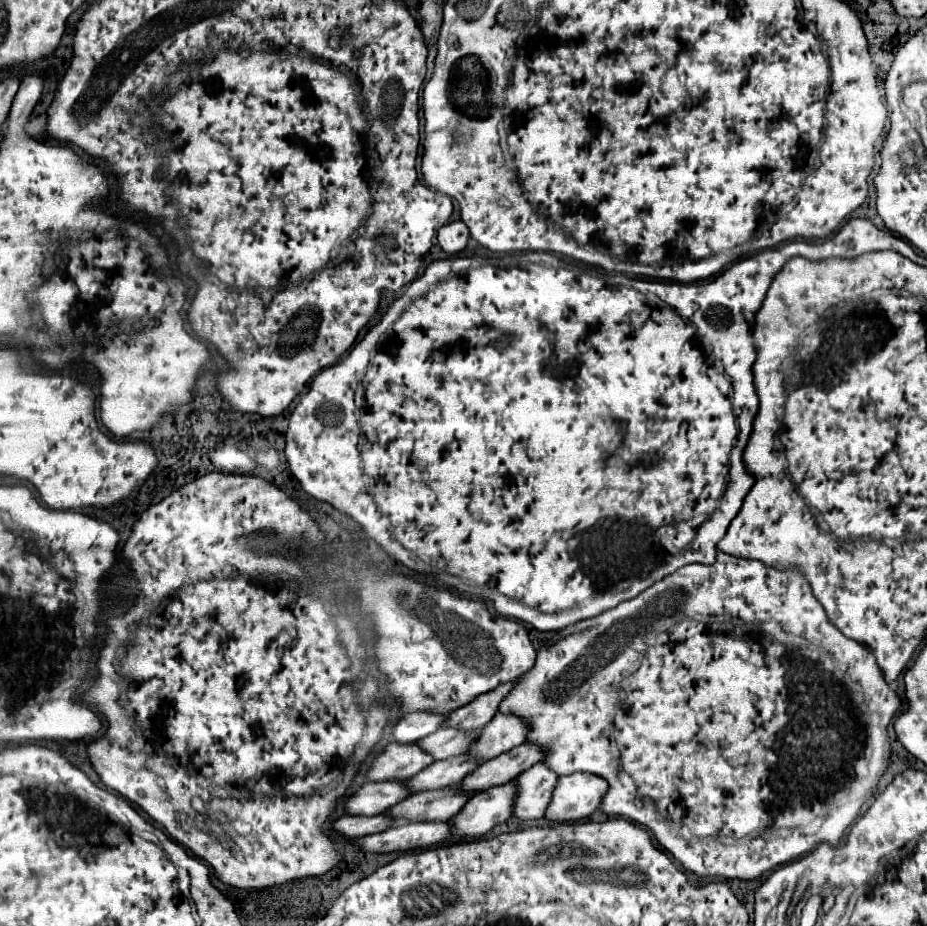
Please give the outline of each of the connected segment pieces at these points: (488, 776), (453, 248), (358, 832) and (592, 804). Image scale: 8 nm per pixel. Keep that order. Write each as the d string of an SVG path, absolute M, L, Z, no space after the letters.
M520 745L504 755L498 755L490 761L480 763L470 777L464 777L460 789L464 793L478 793L496 785L504 785L516 779L522 771L530 769L534 763L540 763L544 753L536 745Z
M462 221L448 223L448 225L444 225L444 227L438 231L438 243L440 243L440 247L442 247L446 253L450 253L450 255L460 253L460 251L466 247L468 237L470 237L468 227L466 227Z
M344 815L332 823L332 829L342 837L364 837L364 835L380 833L390 825L394 825L394 819L390 819L388 815L374 815L374 817Z
M572 773L556 781L552 791L552 801L546 809L546 819L552 823L570 823L590 817L604 793L608 783L592 773Z

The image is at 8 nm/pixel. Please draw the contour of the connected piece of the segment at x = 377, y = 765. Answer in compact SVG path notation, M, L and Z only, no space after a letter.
M390 743L384 747L382 753L378 753L368 771L366 777L370 781L390 781L390 779L408 779L422 771L426 765L430 765L434 759L426 755L416 743L400 745Z

